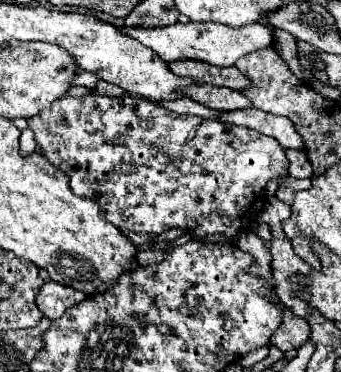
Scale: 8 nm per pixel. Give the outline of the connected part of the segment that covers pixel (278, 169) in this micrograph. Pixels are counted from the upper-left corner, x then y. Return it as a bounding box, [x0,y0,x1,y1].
[28,95,288,243]

